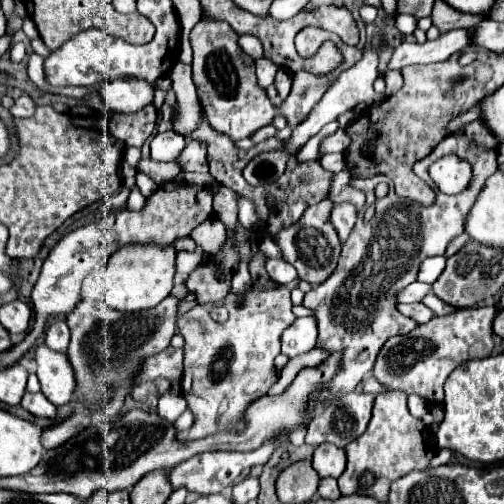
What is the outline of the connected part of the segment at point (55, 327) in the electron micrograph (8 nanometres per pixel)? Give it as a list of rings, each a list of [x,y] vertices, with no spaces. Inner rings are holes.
[[[50,321],[48,325],[48,331],[46,331],[46,345],[50,349],[56,349],[56,351],[64,351],[66,353],[66,347],[68,347],[68,341],[70,341],[70,333],[68,333],[68,325],[64,321]]]

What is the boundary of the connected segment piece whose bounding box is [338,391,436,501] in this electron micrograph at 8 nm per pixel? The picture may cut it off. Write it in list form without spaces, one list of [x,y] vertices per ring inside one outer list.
[[[398,391],[380,393],[374,399],[372,419],[368,423],[368,429],[364,435],[354,439],[346,445],[348,455],[348,467],[338,477],[338,487],[342,495],[370,495],[378,501],[388,501],[390,483],[410,471],[422,471],[430,465],[436,451],[434,433],[430,427],[422,423],[422,419],[416,419],[408,413],[406,407],[406,395]]]

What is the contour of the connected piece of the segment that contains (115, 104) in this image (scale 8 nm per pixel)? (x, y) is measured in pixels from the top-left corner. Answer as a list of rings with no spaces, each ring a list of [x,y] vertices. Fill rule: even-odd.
[[[116,77],[98,85],[98,94],[107,109],[114,113],[130,113],[146,107],[154,97],[154,87],[144,79]]]

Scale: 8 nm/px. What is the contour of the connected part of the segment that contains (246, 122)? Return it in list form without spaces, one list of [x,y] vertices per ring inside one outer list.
[[[202,17],[190,33],[190,43],[194,49],[192,81],[212,129],[238,141],[250,137],[274,119],[276,109],[266,91],[256,83],[254,59],[242,51],[238,45],[238,33],[226,21]]]

